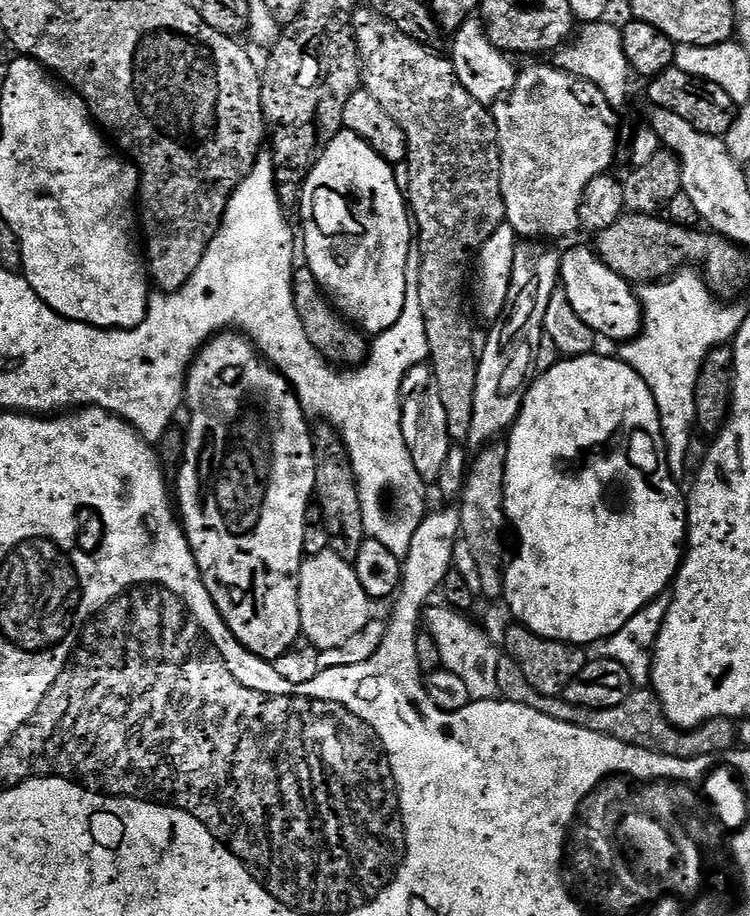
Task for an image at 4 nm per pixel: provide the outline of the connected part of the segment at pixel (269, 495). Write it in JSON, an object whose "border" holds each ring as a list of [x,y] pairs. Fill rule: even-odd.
{"border":[[[225,330],[219,336],[213,336],[196,354],[188,378],[184,381],[184,404],[188,408],[188,424],[184,438],[184,456],[181,458],[174,484],[174,496],[178,501],[178,516],[182,521],[184,535],[196,559],[202,582],[220,612],[220,617],[234,634],[234,638],[253,656],[260,656],[266,661],[277,660],[294,642],[301,639],[300,607],[298,606],[298,586],[300,585],[300,565],[304,563],[304,531],[310,523],[308,503],[311,505],[316,490],[316,446],[312,439],[309,417],[300,405],[287,378],[276,371],[256,350],[255,344],[247,336],[236,330]]]}

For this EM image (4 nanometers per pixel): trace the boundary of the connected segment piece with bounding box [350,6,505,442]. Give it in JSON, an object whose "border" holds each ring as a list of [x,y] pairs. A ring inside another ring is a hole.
{"border":[[[360,6],[351,13],[352,29],[358,42],[358,54],[360,55],[360,79],[362,81],[363,91],[368,92],[402,126],[406,134],[408,143],[408,158],[406,169],[408,168],[408,184],[406,180],[406,200],[410,205],[410,216],[414,221],[415,231],[418,233],[418,251],[420,253],[420,269],[418,270],[418,299],[422,301],[422,318],[426,322],[426,338],[428,339],[428,360],[434,370],[434,378],[438,382],[438,395],[442,398],[442,407],[446,409],[446,426],[450,430],[450,438],[453,442],[467,441],[470,434],[470,421],[474,419],[474,390],[478,386],[478,366],[480,361],[475,354],[472,333],[474,324],[468,317],[468,312],[464,309],[464,287],[469,287],[470,276],[468,280],[468,263],[475,261],[479,257],[482,246],[498,230],[498,226],[505,223],[504,219],[504,195],[502,194],[502,182],[500,181],[500,171],[502,162],[500,161],[500,143],[498,142],[498,130],[496,123],[492,121],[492,113],[485,105],[476,101],[474,97],[462,86],[458,74],[454,70],[451,59],[444,60],[433,49],[425,48],[423,44],[418,43],[414,38],[402,34],[398,26],[394,26],[384,16],[379,16],[376,11],[367,6]]]}

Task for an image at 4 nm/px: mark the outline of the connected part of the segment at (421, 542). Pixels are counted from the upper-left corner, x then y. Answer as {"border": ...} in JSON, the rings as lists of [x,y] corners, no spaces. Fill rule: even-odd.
{"border":[[[444,507],[448,508],[441,512],[429,511],[418,530],[414,530],[414,538],[410,538],[410,550],[402,557],[400,590],[394,600],[392,621],[387,621],[380,648],[372,655],[375,660],[418,660],[414,642],[422,624],[422,609],[429,603],[427,600],[431,598],[432,591],[435,588],[437,591],[443,585],[446,574],[453,571],[452,551],[460,536],[459,507]]]}

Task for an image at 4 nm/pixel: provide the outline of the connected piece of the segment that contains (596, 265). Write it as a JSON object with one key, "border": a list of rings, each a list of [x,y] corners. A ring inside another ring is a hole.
{"border":[[[591,247],[572,248],[561,255],[560,284],[578,318],[597,337],[623,342],[634,339],[644,327],[644,309],[640,307],[637,289],[610,270],[610,266],[606,266]]]}

